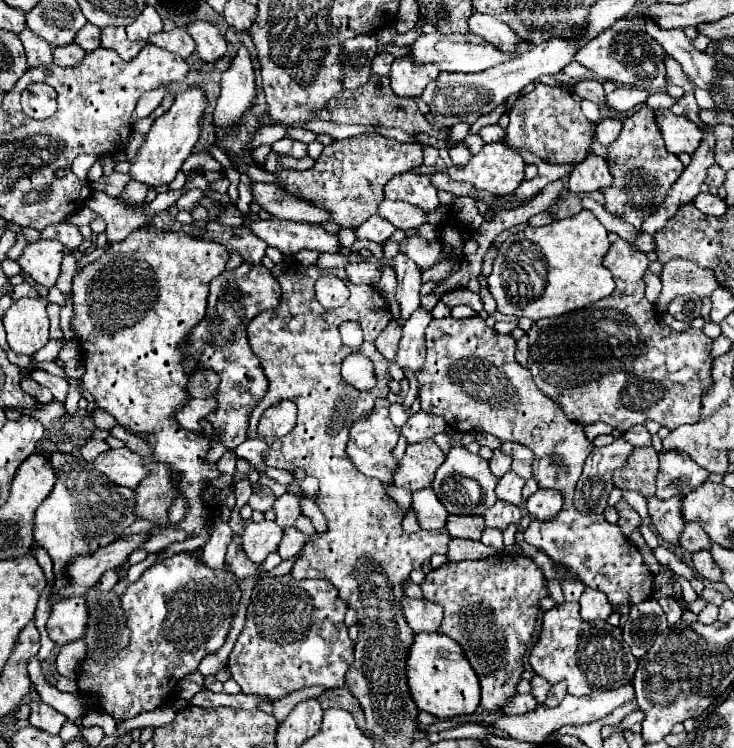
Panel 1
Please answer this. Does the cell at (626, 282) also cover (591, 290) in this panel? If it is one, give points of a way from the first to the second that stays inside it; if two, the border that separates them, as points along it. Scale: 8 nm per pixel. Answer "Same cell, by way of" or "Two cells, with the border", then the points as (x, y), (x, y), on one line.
Two cells, with the border (533, 322), (580, 310), (613, 293), (616, 286), (613, 275), (610, 273), (610, 270), (603, 266), (603, 260), (611, 244)

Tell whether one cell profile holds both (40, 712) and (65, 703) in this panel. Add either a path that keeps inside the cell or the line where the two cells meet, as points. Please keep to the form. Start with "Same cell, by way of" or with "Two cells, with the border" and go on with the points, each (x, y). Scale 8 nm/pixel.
Two cells, with the border (39, 698), (43, 702), (49, 704), (49, 706), (55, 708), (55, 710), (61, 712), (61, 714), (64, 714), (68, 719)

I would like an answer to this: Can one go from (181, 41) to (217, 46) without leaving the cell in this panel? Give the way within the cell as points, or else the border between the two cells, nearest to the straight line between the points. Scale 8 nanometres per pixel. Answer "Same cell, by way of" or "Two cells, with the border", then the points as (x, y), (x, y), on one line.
Two cells, with the border (186, 28), (187, 32), (189, 33), (189, 36), (193, 38), (196, 44), (195, 56)

